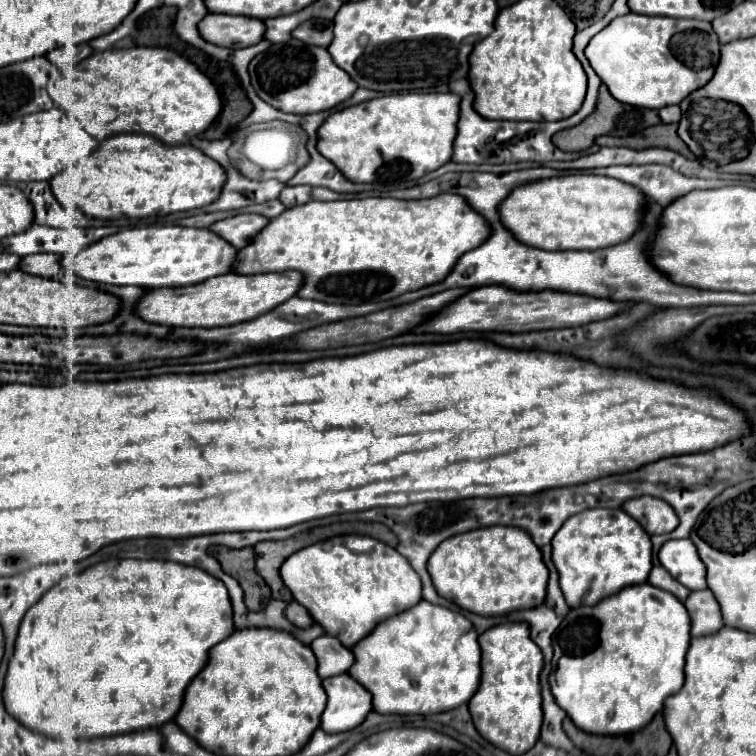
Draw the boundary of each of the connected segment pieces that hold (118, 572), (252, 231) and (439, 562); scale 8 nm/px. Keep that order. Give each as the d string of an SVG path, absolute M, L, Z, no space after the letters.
M108 559L64 577L22 617L2 701L18 723L50 739L94 739L162 725L176 717L184 689L206 665L210 647L232 631L228 591L204 569L156 559Z
M234 215L212 223L208 229L220 235L230 245L234 245L236 249L242 249L244 245L248 245L248 241L252 241L252 237L256 237L256 233L266 223L268 219L262 215Z
M480 527L468 533L458 533L454 537L448 537L442 541L436 551L428 559L428 573L432 577L432 583L436 585L436 591L456 605L478 613L478 615L504 615L514 609L530 609L540 605L544 601L544 589L548 583L548 569L542 561L542 555L534 541L524 533L524 529L516 527Z

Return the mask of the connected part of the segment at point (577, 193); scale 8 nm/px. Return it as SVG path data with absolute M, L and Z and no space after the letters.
M560 175L514 187L500 203L502 225L524 245L546 251L602 249L634 235L642 221L644 195L632 185L600 175Z

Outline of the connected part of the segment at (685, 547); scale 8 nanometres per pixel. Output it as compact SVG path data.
M672 539L660 547L658 559L662 567L684 587L696 591L706 589L704 563L696 557L696 547L690 539Z

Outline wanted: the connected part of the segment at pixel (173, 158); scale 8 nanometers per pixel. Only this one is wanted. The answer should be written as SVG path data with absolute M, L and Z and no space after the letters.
M136 133L112 135L104 139L100 147L80 167L74 167L72 171L64 169L50 179L52 193L60 201L60 205L74 207L94 219L120 219L122 215L132 219L144 219L150 215L168 215L176 211L198 209L210 205L220 195L220 185L224 185L224 169L196 147L168 147L150 135Z

